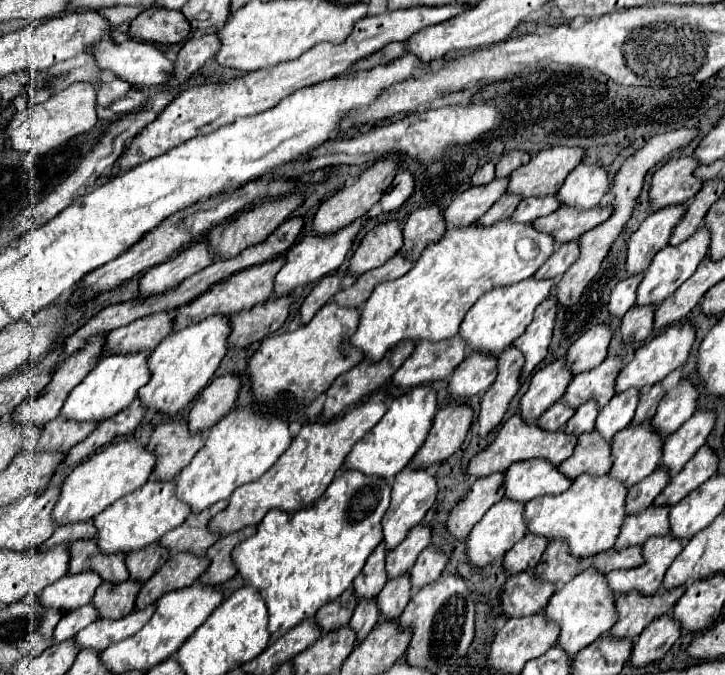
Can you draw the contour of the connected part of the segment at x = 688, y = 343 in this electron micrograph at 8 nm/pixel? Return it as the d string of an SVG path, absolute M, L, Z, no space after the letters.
M675 324L667 330L663 330L651 342L637 348L633 360L619 372L619 376L615 380L615 394L625 392L627 388L637 388L637 390L643 390L645 386L651 388L659 380L663 380L669 372L673 372L673 370L677 370L679 366L685 364L693 342L695 342L695 328L691 324Z

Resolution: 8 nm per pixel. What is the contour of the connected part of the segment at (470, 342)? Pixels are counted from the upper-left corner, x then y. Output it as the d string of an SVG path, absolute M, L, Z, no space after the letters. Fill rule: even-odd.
M527 278L527 280L517 282L517 284L511 284L511 286L505 286L505 288L495 288L491 292L483 294L473 304L473 308L465 314L465 318L459 326L459 334L467 342L467 348L471 352L485 352L485 354L493 354L493 356L501 354L531 324L537 304L543 302L549 296L551 286L553 286L553 280Z

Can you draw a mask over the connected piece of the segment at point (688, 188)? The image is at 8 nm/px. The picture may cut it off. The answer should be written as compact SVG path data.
M681 156L655 170L649 188L651 210L657 212L667 206L687 204L701 190L701 180L693 176L695 168L697 160L693 156Z

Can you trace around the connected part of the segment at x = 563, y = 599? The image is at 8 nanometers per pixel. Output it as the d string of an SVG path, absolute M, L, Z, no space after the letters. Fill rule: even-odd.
M585 570L579 576L575 576L571 582L559 586L555 594L549 598L543 616L547 622L559 626L557 646L563 648L567 656L575 656L581 648L587 648L601 634L611 630L611 626L617 620L617 612L613 606L613 592L609 590L605 576L599 574L597 570Z

